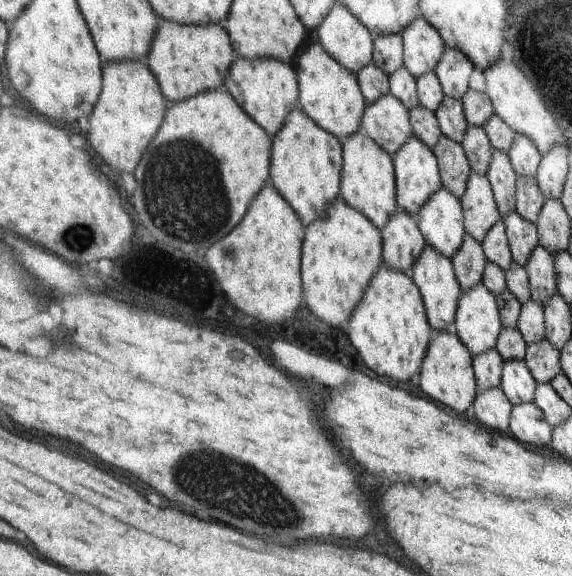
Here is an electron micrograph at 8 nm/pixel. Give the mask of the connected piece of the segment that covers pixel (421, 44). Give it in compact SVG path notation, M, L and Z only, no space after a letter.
M424 16L401 34L405 44L405 67L417 78L436 72L448 46L440 31Z

